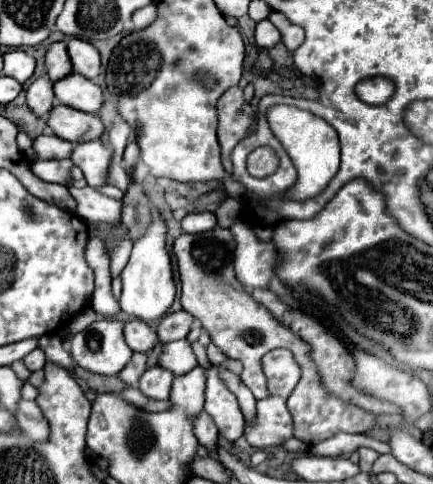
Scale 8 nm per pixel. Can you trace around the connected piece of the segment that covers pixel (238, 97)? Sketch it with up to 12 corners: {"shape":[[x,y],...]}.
{"shape":[[230,87],[216,103],[222,167],[252,125],[242,89]]}

